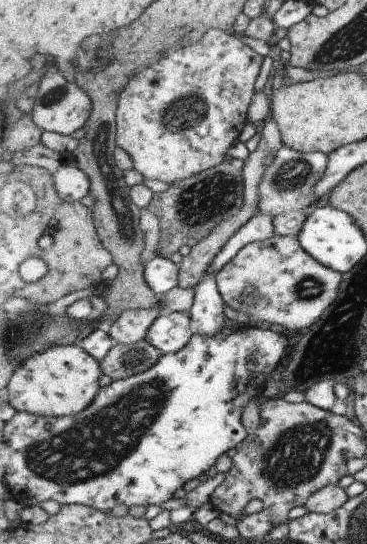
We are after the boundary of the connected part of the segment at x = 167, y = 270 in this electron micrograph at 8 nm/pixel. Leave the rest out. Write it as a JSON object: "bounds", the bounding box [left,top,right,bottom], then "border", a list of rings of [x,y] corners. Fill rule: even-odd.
{"bounds":[144,256,180,296],"border":[[[155,256],[144,265],[144,276],[150,288],[159,296],[179,285],[180,267],[166,258]]]}

